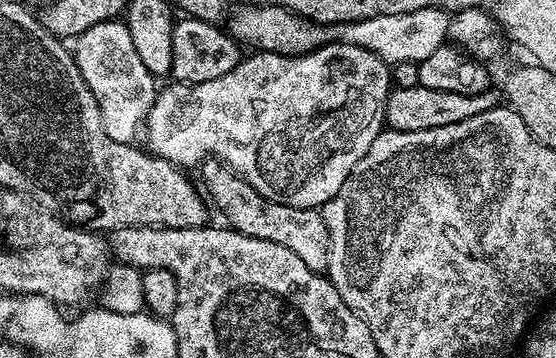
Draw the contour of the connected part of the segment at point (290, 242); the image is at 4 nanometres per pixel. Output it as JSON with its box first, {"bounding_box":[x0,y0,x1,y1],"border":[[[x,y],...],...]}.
{"bounding_box":[201,158,330,274],"border":[[[214,158],[204,160],[201,165],[201,171],[203,171],[201,188],[209,197],[210,203],[214,207],[216,204],[223,211],[223,216],[227,219],[224,221],[241,234],[261,238],[265,242],[277,242],[277,246],[285,246],[285,250],[293,250],[293,254],[297,254],[297,258],[301,258],[301,262],[305,262],[309,270],[320,274],[326,273],[330,254],[330,234],[322,211],[319,208],[298,208],[269,200],[269,214],[267,214],[265,210],[267,206],[263,206],[264,202],[261,202],[263,195],[260,192],[257,198],[249,192],[247,196],[241,196],[239,190],[247,190],[245,186],[239,186],[239,184],[221,186],[222,168],[220,161]]]}

